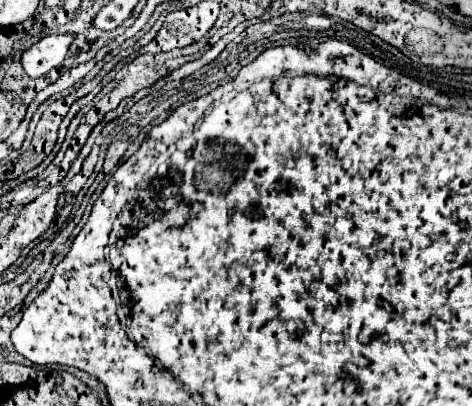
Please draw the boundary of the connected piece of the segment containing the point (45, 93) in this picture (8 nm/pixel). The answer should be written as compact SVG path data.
M81 64L81 66L77 66L77 68L69 70L69 72L65 72L65 74L63 74L57 82L49 84L45 90L41 90L41 94L37 94L37 96L35 96L35 100L29 104L29 108L27 108L27 116L25 116L23 124L27 124L27 122L31 120L33 112L39 108L39 104L41 104L43 100L47 100L51 94L55 94L55 92L59 92L59 90L65 90L65 88L69 88L69 86L77 84L77 82L79 82L85 74L87 74L87 64Z

